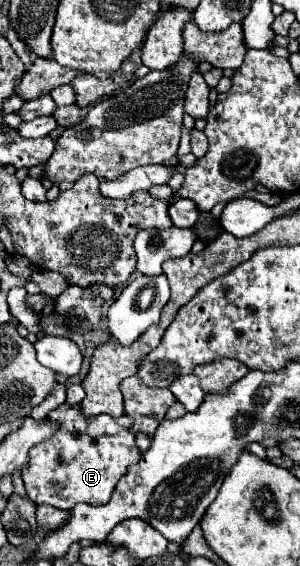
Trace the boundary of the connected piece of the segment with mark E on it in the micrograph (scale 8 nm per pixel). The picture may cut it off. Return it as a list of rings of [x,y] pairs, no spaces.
[[[69,403],[59,405],[47,417],[57,423],[59,429],[29,451],[29,463],[21,471],[27,497],[37,505],[49,503],[67,511],[77,503],[105,505],[117,481],[141,459],[135,435],[131,433],[131,419],[127,415],[115,419],[111,415],[85,417],[81,405]]]

